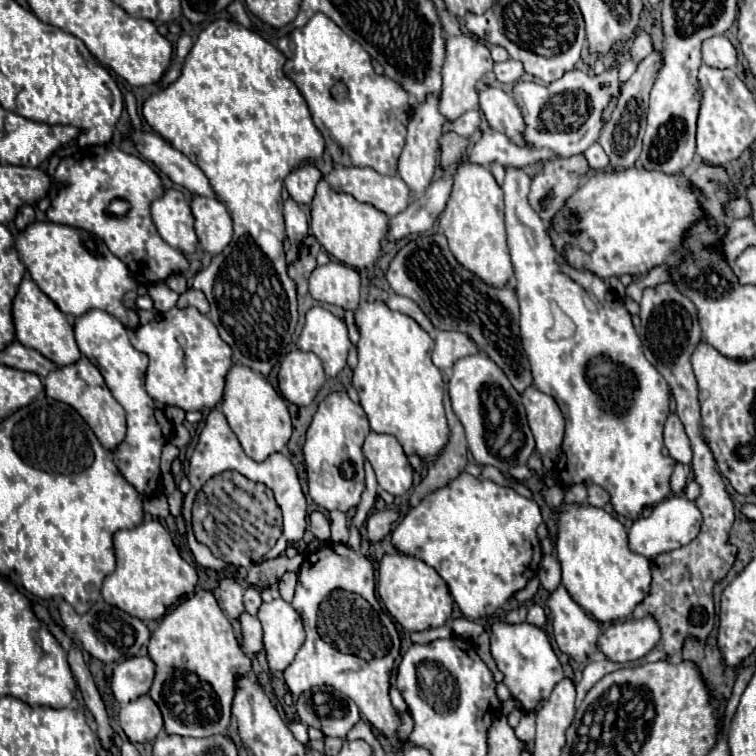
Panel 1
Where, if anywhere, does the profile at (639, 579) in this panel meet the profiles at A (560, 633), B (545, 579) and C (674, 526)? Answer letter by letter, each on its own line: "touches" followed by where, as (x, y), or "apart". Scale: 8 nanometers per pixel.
A: touches (580, 605)
B: touches (559, 566)
C: touches (635, 551)

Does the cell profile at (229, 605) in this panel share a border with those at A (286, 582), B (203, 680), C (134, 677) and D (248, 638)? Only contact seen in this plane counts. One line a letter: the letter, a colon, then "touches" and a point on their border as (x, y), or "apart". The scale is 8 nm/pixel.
A: apart
B: touches (228, 618)
C: apart
D: touches (239, 625)

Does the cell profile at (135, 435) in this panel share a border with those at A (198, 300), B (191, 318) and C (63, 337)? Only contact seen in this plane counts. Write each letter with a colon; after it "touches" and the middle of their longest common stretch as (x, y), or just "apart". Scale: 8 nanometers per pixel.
A: apart
B: touches (145, 370)
C: touches (74, 337)

